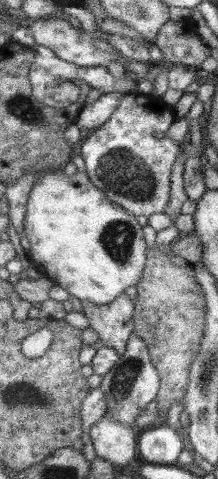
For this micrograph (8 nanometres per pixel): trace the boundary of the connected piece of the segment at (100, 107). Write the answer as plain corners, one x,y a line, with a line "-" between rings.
122,91
102,94
93,104
85,105
76,117
74,124
77,129
87,129
88,133
99,132
99,128
108,122
122,96
129,93
129,91

